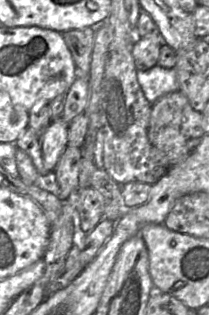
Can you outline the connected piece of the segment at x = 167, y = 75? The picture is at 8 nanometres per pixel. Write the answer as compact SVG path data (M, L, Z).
M156 65L147 71L137 70L137 80L151 104L165 94L180 90L174 68L165 69Z

